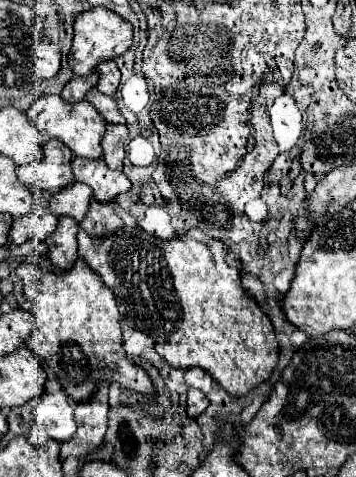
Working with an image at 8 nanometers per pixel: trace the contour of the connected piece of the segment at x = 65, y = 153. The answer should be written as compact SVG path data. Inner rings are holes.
M52 139L52 151L48 151L42 161L18 167L18 179L30 189L31 194L32 189L46 191L49 203L54 193L74 183L70 165L72 151L64 143Z

